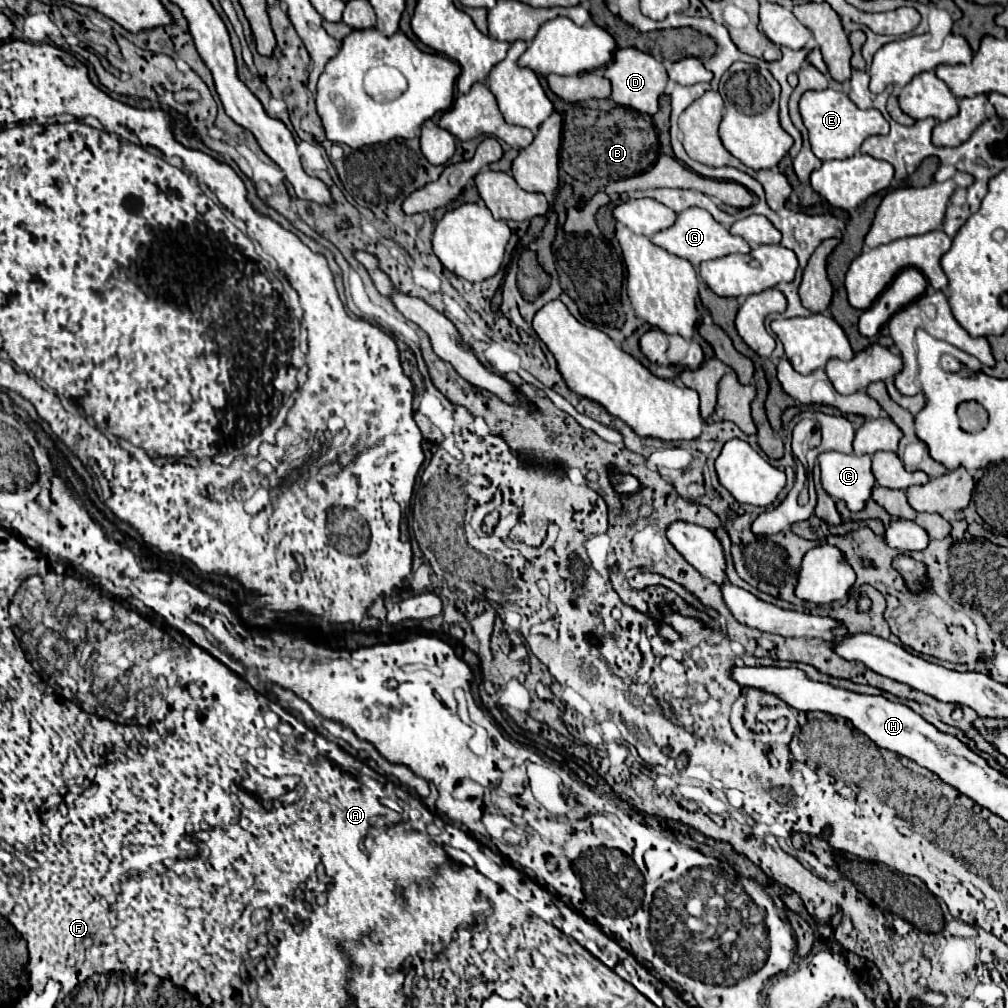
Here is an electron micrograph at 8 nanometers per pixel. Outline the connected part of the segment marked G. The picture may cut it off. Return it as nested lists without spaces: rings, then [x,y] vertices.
[[[695,206],[679,212],[675,224],[653,234],[651,242],[665,248],[667,252],[671,252],[675,256],[689,260],[693,266],[699,266],[699,262],[715,260],[715,258],[721,258],[721,256],[727,256],[727,254],[747,254],[751,250],[749,244],[741,236],[729,234],[729,230],[723,228],[707,210],[701,210],[701,208],[695,208]]]

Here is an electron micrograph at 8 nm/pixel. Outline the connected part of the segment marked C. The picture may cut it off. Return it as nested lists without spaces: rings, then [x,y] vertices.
[[[823,452],[819,456],[819,466],[821,484],[829,496],[833,496],[833,500],[845,500],[849,510],[861,510],[875,486],[871,456]]]

